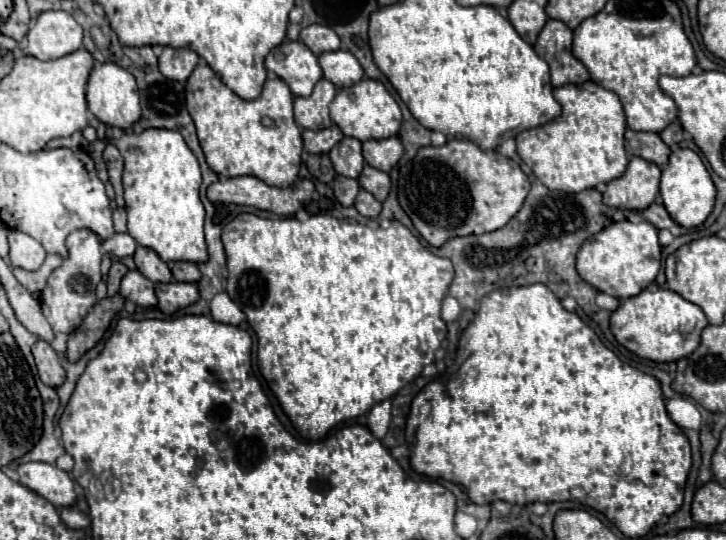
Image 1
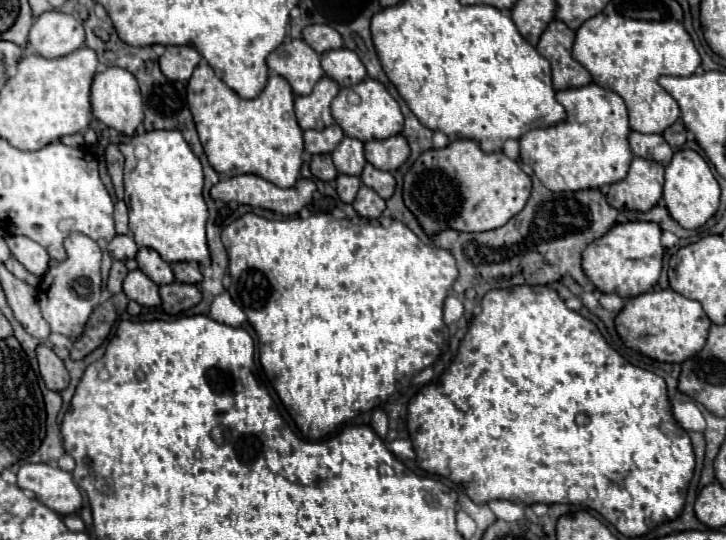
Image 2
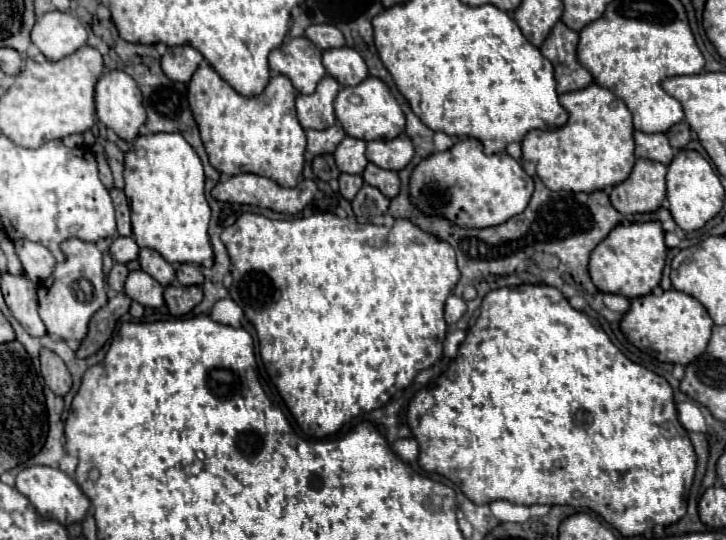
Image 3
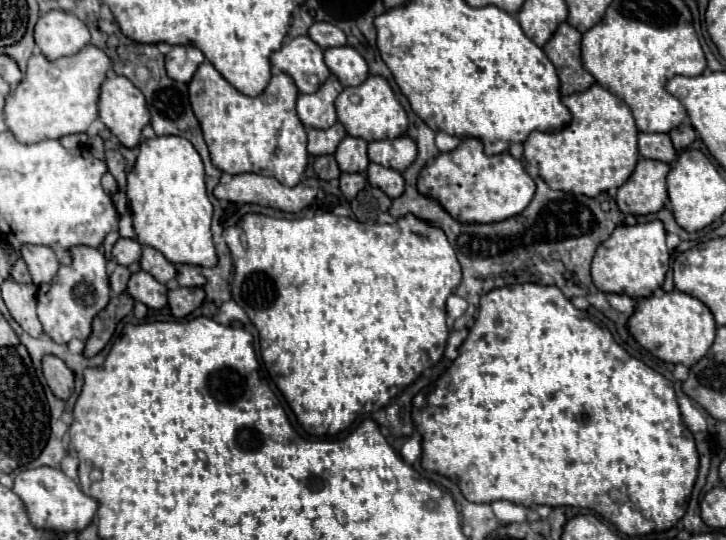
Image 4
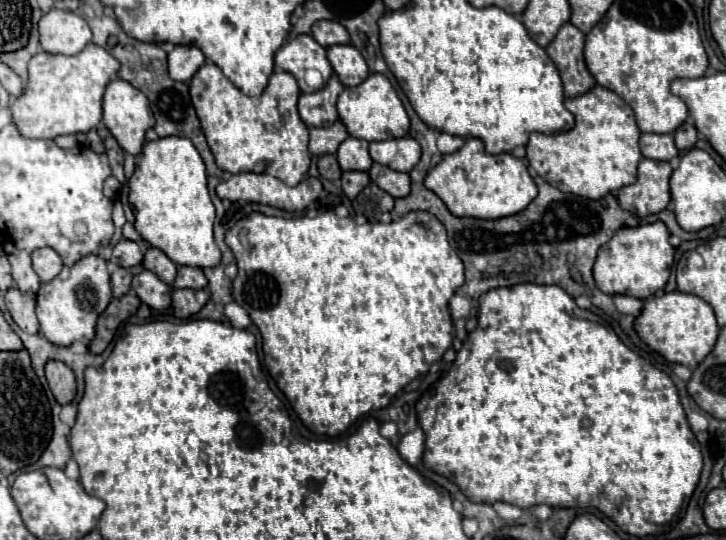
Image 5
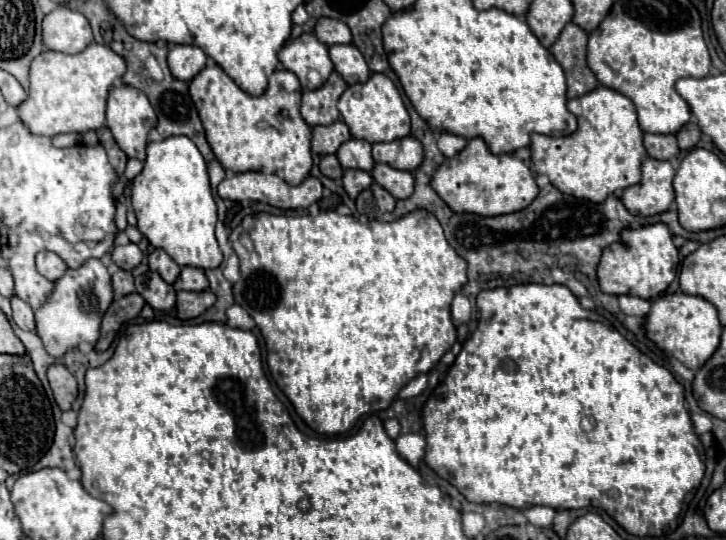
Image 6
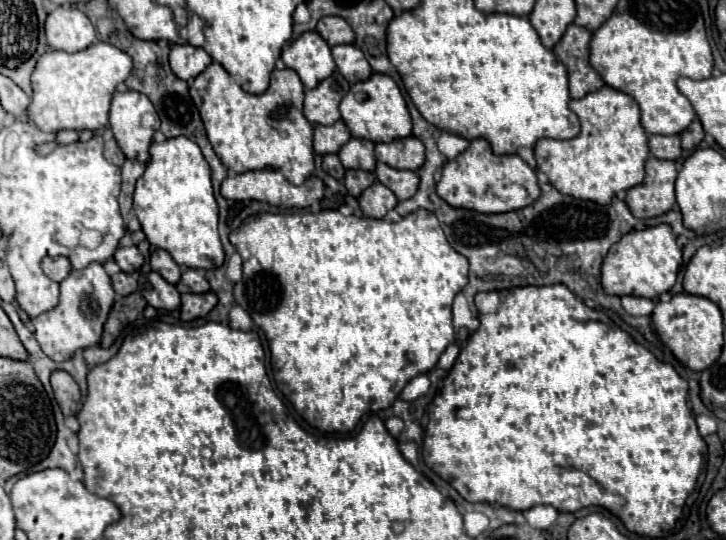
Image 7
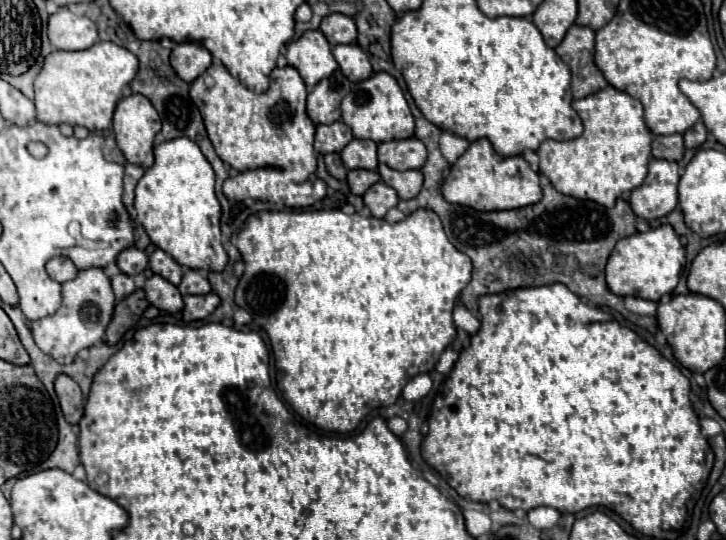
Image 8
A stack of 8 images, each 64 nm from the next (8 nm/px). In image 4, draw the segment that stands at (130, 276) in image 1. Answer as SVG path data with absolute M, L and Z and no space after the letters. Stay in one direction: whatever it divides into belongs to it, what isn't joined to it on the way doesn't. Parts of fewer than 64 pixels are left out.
M144 270L138 274L132 274L132 278L128 282L128 294L134 300L144 302L148 308L158 310L158 308L164 308L168 304L168 288Z

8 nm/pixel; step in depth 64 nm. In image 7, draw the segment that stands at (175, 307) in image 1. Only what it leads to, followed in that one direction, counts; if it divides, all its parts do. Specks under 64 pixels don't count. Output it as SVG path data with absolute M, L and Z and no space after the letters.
M206 292L206 294L182 294L180 318L184 322L190 322L194 318L204 318L216 304L218 304L218 296L214 292Z

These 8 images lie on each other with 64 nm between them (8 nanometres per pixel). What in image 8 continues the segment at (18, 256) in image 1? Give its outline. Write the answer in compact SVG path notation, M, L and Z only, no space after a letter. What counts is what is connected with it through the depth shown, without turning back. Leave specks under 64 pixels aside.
M52 258L48 264L46 264L46 270L50 274L50 278L54 278L56 282L64 284L68 280L74 280L78 276L78 268L72 264L70 258Z

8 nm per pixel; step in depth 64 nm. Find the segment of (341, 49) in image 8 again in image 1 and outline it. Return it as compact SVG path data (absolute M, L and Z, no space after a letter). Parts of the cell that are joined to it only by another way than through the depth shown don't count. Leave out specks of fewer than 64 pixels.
M346 50L326 52L320 54L320 68L324 72L324 78L334 82L336 88L354 86L354 82L360 82L364 78L364 70L360 62L354 58L354 54Z

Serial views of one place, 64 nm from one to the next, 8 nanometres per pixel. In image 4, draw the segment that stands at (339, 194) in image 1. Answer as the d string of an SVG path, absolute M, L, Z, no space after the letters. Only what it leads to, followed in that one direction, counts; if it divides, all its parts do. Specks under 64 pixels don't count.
M344 172L340 176L340 190L342 194L352 200L356 198L356 194L366 186L366 176L364 174L358 174L358 172Z

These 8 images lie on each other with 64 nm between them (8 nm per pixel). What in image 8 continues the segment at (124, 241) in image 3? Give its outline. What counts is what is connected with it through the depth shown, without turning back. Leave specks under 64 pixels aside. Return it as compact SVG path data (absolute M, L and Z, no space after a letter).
M132 246L132 248L124 250L124 252L120 252L116 264L118 264L120 272L124 272L128 276L136 276L136 274L140 274L140 272L146 270L148 256L142 250L138 250L138 248Z

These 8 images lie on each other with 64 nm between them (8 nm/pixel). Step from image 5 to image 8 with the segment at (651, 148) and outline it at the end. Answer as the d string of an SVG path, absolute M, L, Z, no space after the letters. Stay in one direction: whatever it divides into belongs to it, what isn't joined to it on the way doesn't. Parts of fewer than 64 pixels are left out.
M672 134L672 136L654 136L652 148L654 148L654 150L652 150L654 158L680 162L682 156L684 156L684 140L682 140L680 134Z

